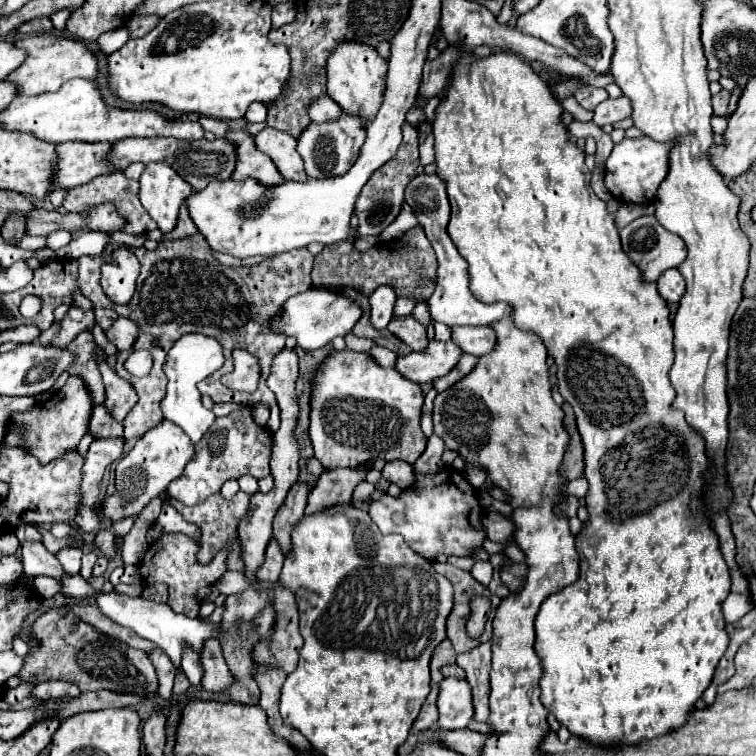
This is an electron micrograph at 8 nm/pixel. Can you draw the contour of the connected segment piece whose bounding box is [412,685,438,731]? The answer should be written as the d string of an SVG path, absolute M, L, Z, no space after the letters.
M432 685L432 691L426 699L426 703L422 705L422 711L418 715L418 719L412 725L412 731L424 731L430 729L438 723L438 707L436 707L436 697L438 697L438 685Z

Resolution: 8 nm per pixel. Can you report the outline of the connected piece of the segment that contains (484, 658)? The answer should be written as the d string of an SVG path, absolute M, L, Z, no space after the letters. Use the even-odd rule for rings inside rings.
M482 643L476 649L458 655L456 663L464 669L466 681L472 685L474 711L476 711L474 719L484 723L488 717L488 695L490 695L488 673L491 671L492 664L491 643Z

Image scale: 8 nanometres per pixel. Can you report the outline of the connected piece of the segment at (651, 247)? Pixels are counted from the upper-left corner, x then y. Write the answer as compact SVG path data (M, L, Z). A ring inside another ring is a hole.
M638 217L634 223L626 225L620 229L620 239L622 239L622 249L626 251L626 255L634 261L634 265L642 271L642 279L644 281L656 281L666 269L678 267L684 259L686 259L686 245L684 241L666 231L656 217Z

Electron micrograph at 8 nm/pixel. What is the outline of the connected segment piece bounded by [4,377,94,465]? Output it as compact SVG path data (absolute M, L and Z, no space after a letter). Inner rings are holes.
M70 377L68 383L56 391L46 403L34 405L26 413L16 413L10 419L10 429L6 431L6 447L24 447L28 453L36 455L42 465L58 459L62 453L78 447L80 439L88 433L86 423L90 423L90 411L94 403L86 391L82 379Z

